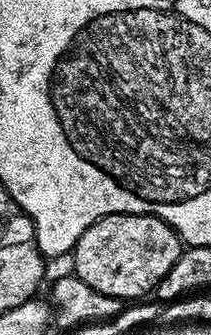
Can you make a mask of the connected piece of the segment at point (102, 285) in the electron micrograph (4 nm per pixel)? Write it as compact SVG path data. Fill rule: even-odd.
M114 213L108 217L103 217L97 223L93 223L85 231L85 235L81 235L81 239L75 245L73 250L75 255L75 272L74 274L84 280L93 290L101 292L103 295L113 297L120 297L122 299L129 299L129 297L139 297L135 299L143 299L148 296L161 283L161 279L165 275L169 275L169 271L173 267L173 263L177 263L177 259L183 254L185 245L179 240L179 235L173 227L169 227L169 223L165 223L159 217L153 217L150 213Z

